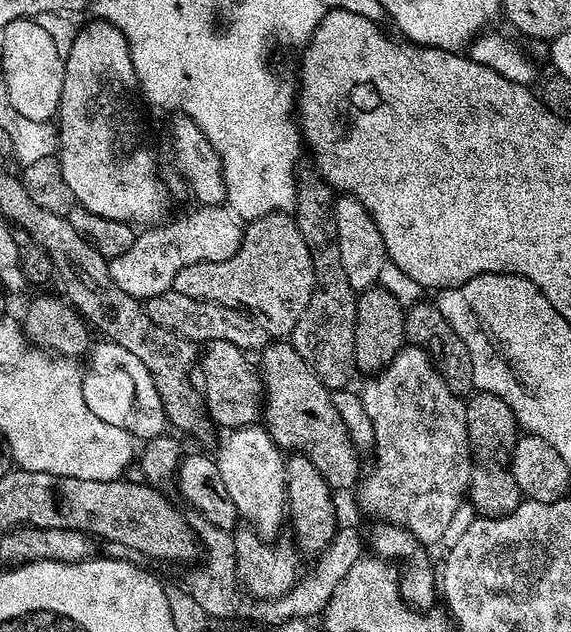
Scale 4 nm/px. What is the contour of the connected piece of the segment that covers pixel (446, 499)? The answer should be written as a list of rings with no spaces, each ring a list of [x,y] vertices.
[[[404,346],[389,362],[389,366],[378,373],[377,380],[397,407],[403,408],[403,425],[391,432],[387,449],[375,464],[375,473],[358,485],[359,504],[375,516],[376,521],[395,524],[409,530],[425,546],[438,545],[445,529],[453,519],[457,506],[465,503],[471,487],[471,443],[467,433],[467,405],[460,393],[452,390],[445,378],[436,370],[435,363],[424,349],[418,346]]]

